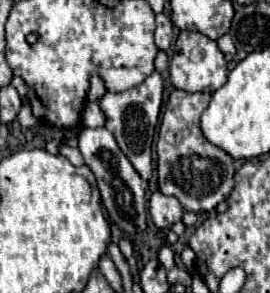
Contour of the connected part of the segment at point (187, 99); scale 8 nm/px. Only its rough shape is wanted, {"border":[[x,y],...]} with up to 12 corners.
{"border":[[172,90],[158,132],[158,186],[188,212],[234,188],[234,160],[210,144],[210,94]]}

